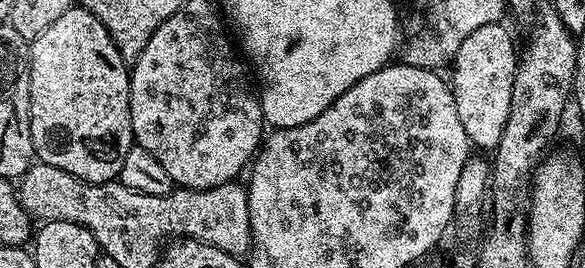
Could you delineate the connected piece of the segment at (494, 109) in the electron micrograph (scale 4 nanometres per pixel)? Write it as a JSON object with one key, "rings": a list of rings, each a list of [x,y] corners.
{"rings":[[[499,22],[474,29],[474,33],[462,41],[450,64],[450,86],[458,105],[458,117],[466,129],[469,144],[488,151],[484,153],[495,152],[506,129],[506,117],[510,117],[510,89],[514,87],[518,47],[512,44],[512,35],[504,26]]]}

